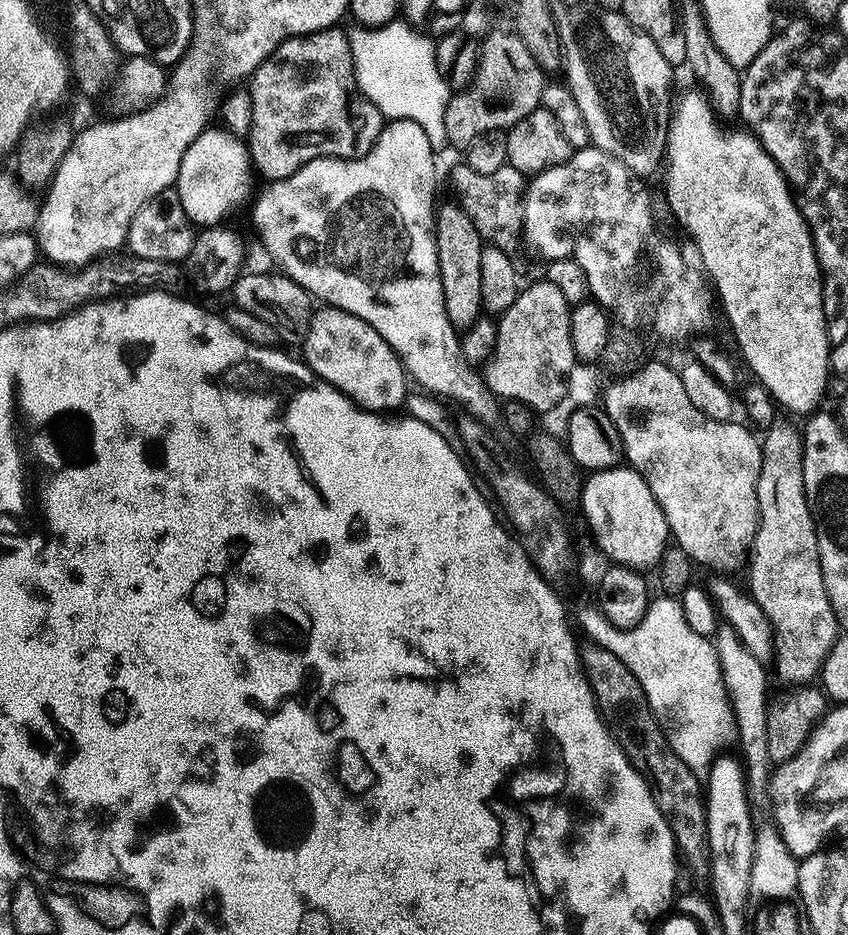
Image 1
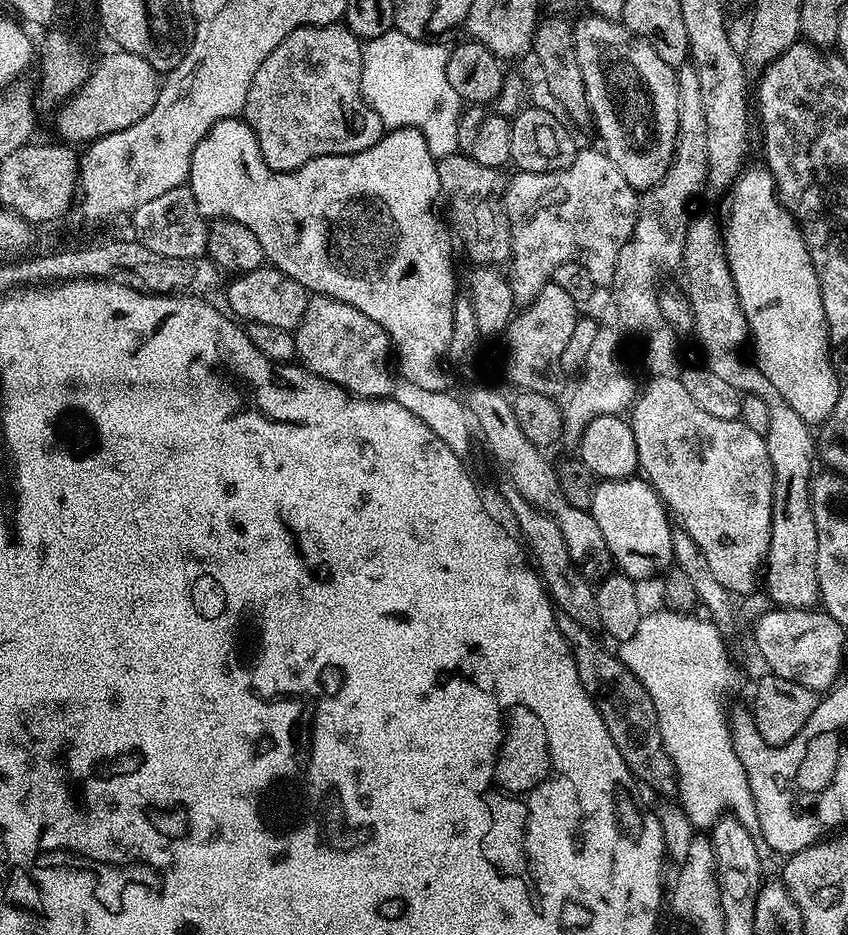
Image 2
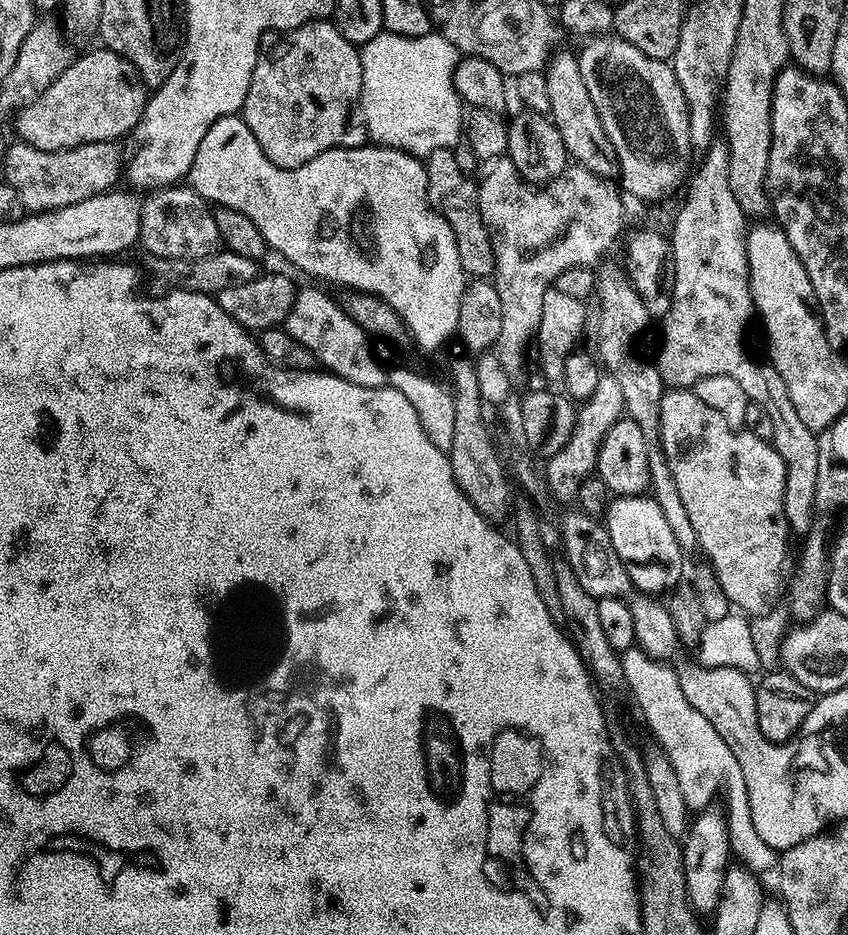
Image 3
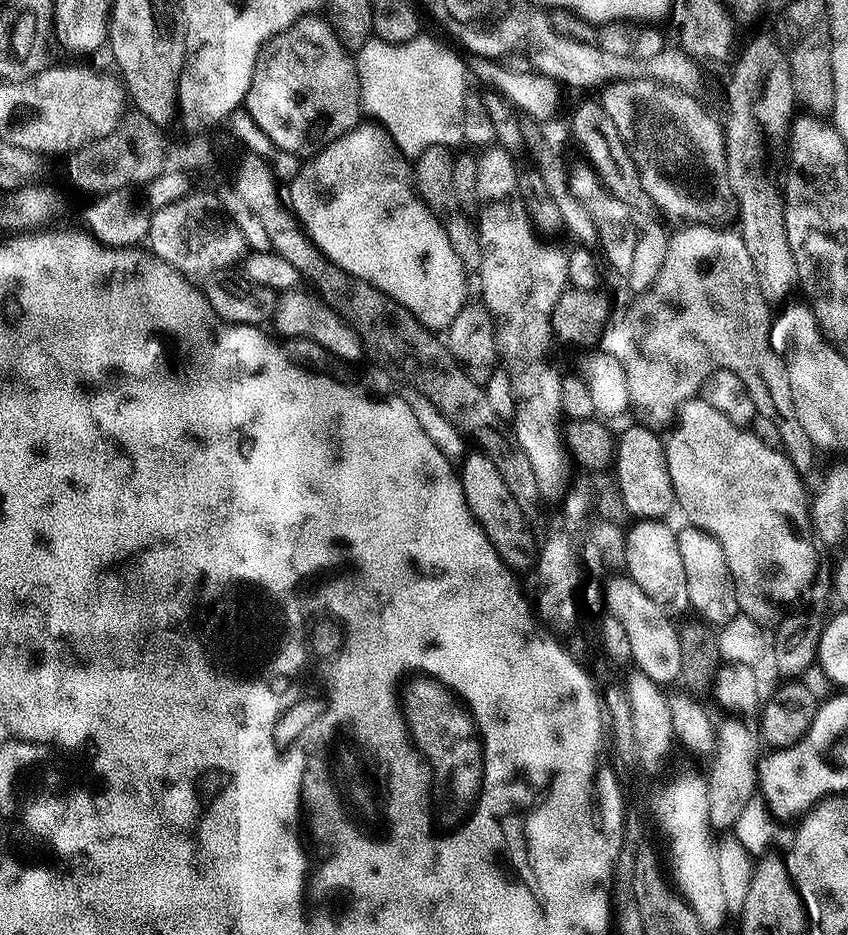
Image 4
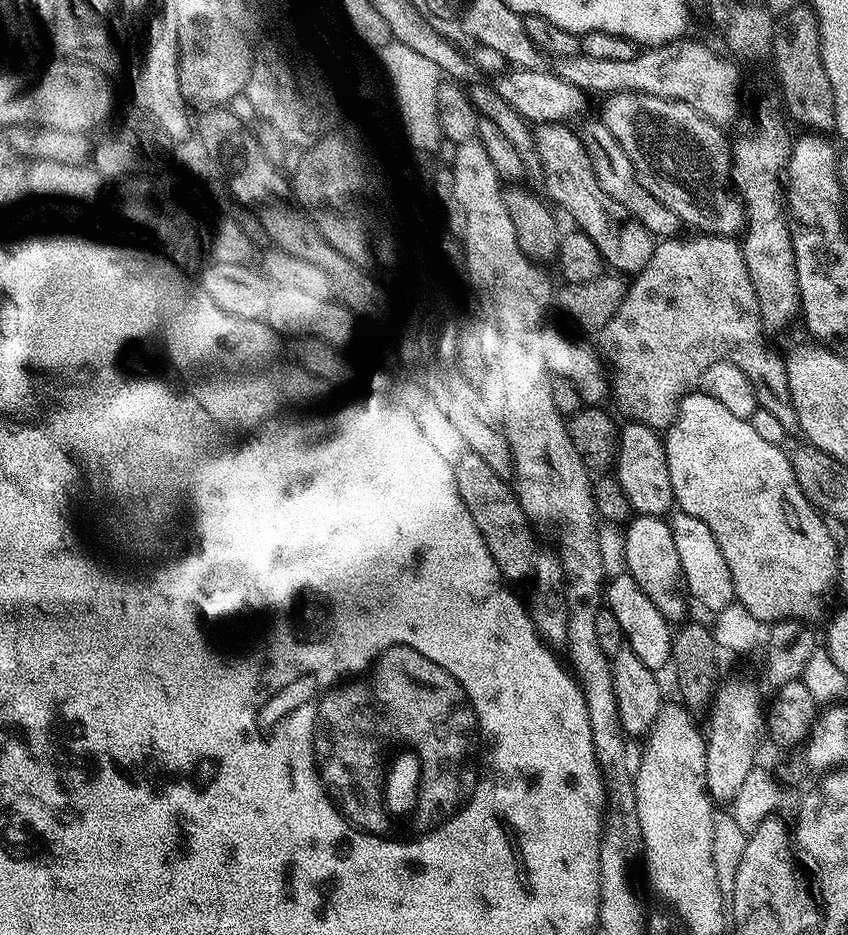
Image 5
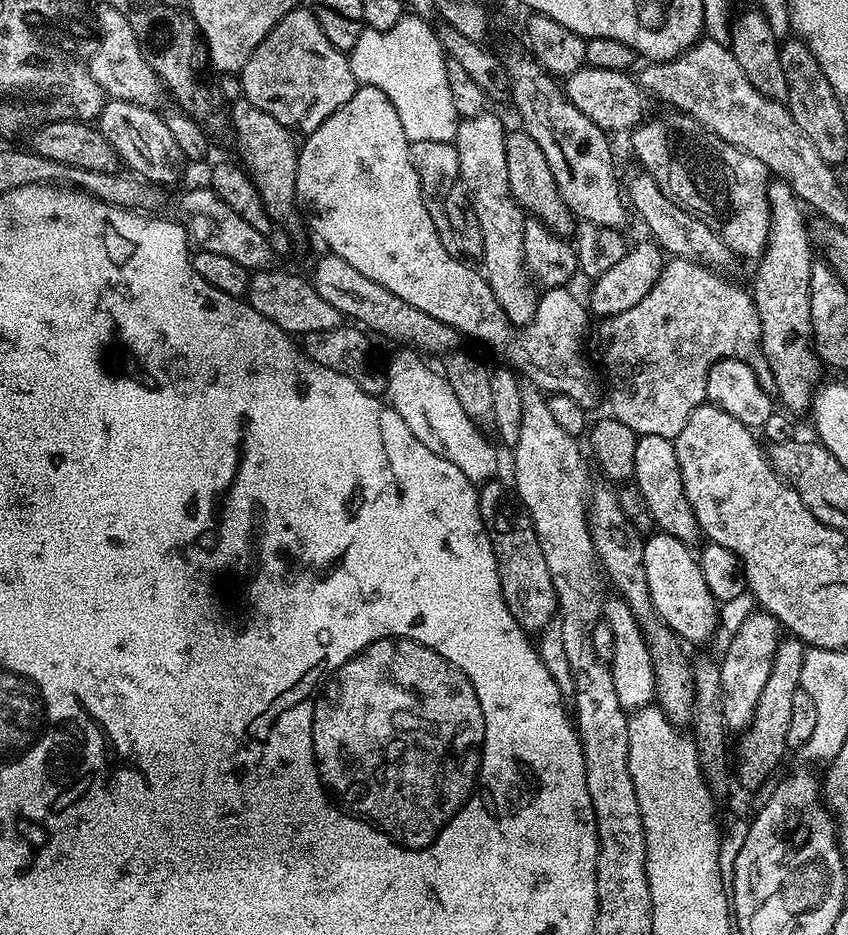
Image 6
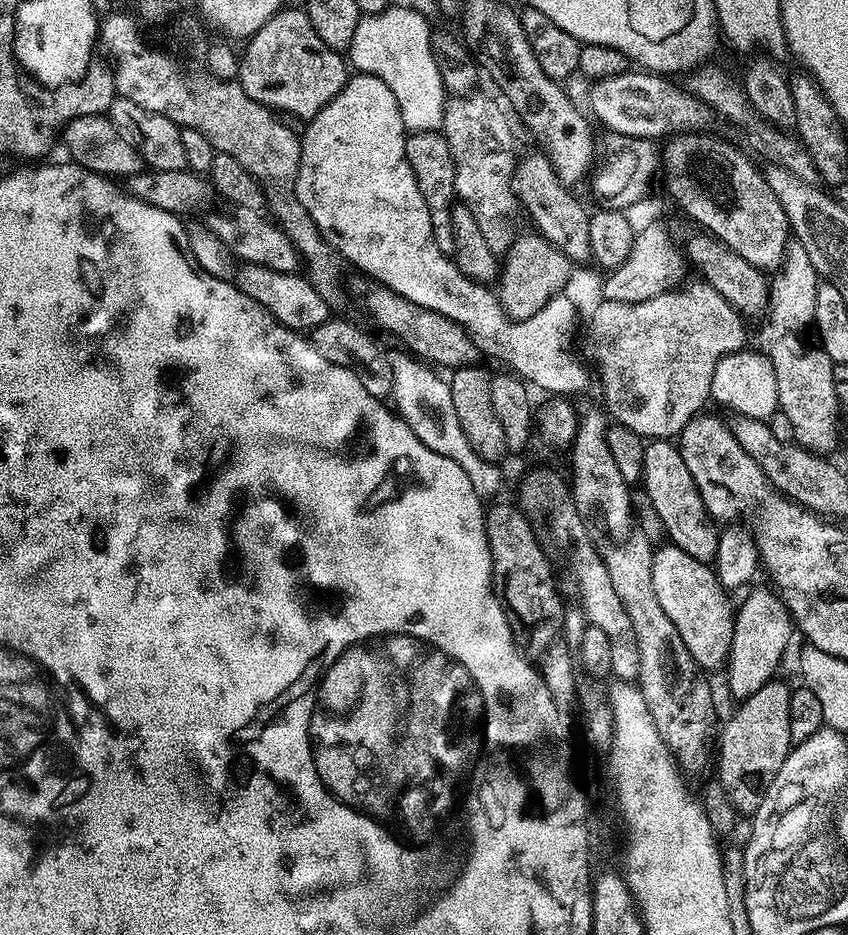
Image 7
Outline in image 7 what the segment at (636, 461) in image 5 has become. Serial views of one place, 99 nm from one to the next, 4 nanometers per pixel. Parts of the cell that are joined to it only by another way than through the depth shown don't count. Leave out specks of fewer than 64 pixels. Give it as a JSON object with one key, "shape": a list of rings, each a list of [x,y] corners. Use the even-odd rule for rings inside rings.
{"shape":[[[652,438],[645,443],[642,490],[650,498],[654,510],[658,510],[658,518],[662,518],[662,526],[671,543],[686,550],[690,558],[715,561],[720,540],[717,521],[706,510],[679,447],[671,439]]]}

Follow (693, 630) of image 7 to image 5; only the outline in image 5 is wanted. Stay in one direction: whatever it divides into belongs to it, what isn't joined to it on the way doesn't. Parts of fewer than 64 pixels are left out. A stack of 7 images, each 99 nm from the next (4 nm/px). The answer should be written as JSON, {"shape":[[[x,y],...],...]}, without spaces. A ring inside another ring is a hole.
{"shape":[[[637,515],[635,519],[624,536],[626,542],[624,548],[628,558],[627,573],[634,578],[634,582],[638,582],[642,594],[646,594],[646,598],[650,598],[654,606],[658,606],[665,620],[683,621],[686,592],[682,587],[680,560],[669,521],[658,516]]]}

